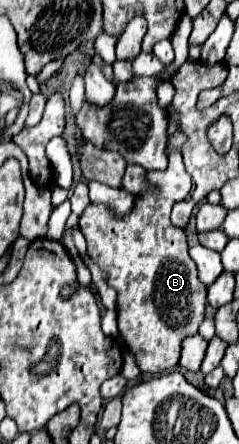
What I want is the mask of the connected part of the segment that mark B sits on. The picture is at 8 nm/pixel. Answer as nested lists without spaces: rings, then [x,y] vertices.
[[[166,148],[170,159],[166,171],[148,171],[146,181],[154,187],[136,195],[132,209],[126,215],[114,215],[106,205],[90,203],[80,215],[80,231],[88,241],[88,253],[106,273],[110,287],[118,293],[118,321],[120,333],[128,345],[128,351],[136,357],[138,367],[144,373],[164,373],[178,365],[182,337],[198,333],[198,325],[204,319],[206,309],[206,287],[198,281],[198,271],[188,255],[186,231],[172,225],[170,211],[172,205],[186,199],[192,189],[192,179],[182,165],[182,155],[178,149]]]

